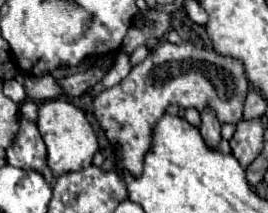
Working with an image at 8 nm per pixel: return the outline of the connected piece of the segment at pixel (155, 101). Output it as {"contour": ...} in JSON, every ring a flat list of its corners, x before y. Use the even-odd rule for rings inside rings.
{"contour":[[170,41,158,43,142,63,132,67,128,77,92,99,92,115,108,143,114,147,114,155,106,159,106,165,110,169,116,167,128,171,132,177,140,177,144,157,152,149,154,125,172,103,182,109,194,107,198,111,208,107,216,113,220,123,238,123,242,119,248,87,250,83,240,59,220,55,214,49,198,47,190,41,178,45]]}

